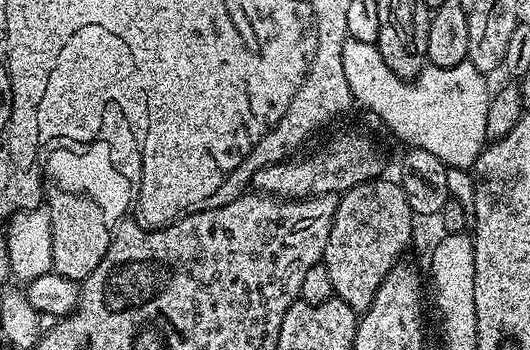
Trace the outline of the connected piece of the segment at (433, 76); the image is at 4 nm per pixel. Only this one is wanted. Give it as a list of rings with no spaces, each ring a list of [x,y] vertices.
[[[349,39],[342,47],[342,67],[346,70],[353,102],[357,106],[365,105],[405,146],[416,141],[413,149],[425,149],[430,151],[430,155],[438,155],[438,159],[448,163],[454,157],[448,137],[460,137],[460,161],[468,166],[475,163],[484,150],[489,140],[486,135],[489,78],[468,60],[458,63],[458,67],[428,65],[428,97],[416,97],[415,84],[403,81],[390,71],[390,67],[386,67],[386,59],[382,59],[376,46],[370,43]]]

